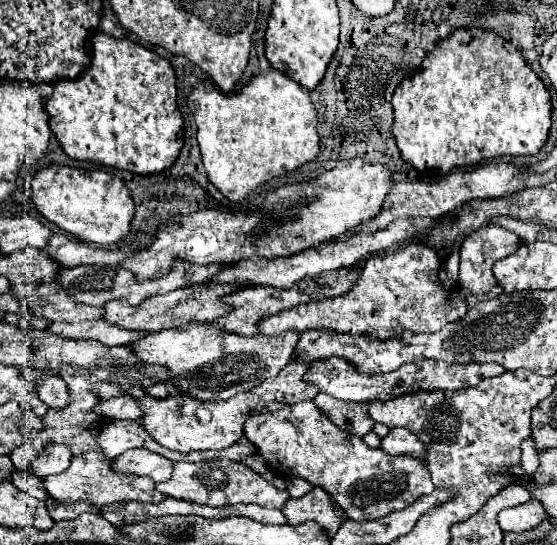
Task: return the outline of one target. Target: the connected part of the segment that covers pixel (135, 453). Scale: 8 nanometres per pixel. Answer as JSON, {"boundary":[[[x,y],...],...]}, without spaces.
{"boundary":[[[133,448],[119,458],[111,460],[111,468],[117,474],[133,474],[133,476],[149,476],[155,482],[165,482],[171,478],[173,462],[163,458],[161,454],[149,452],[145,448]]]}

